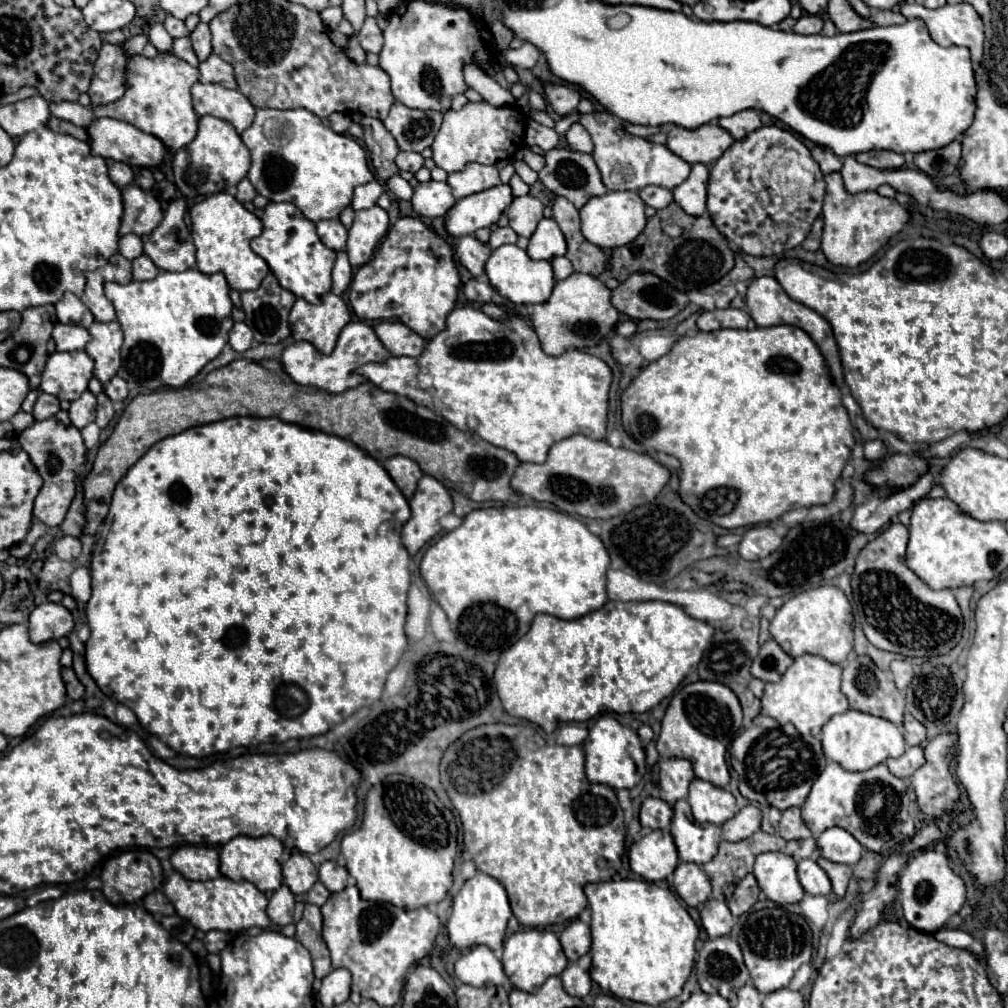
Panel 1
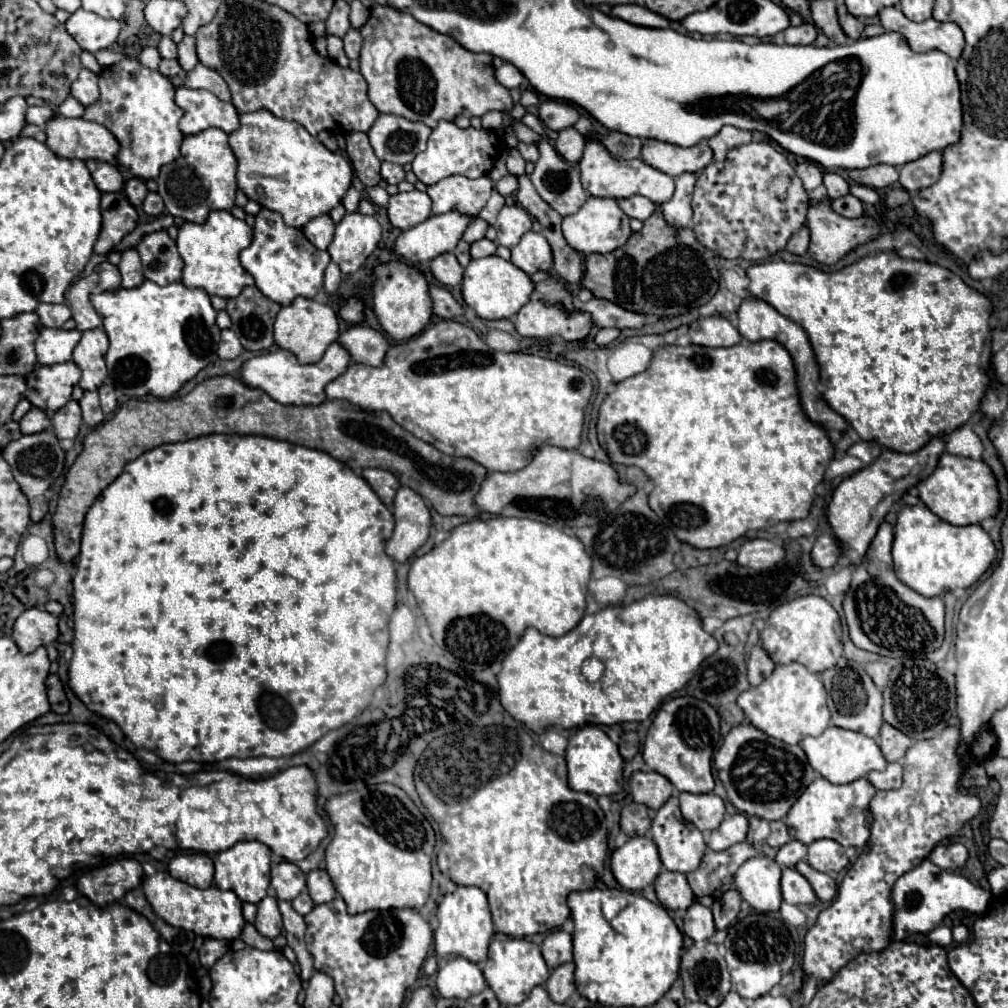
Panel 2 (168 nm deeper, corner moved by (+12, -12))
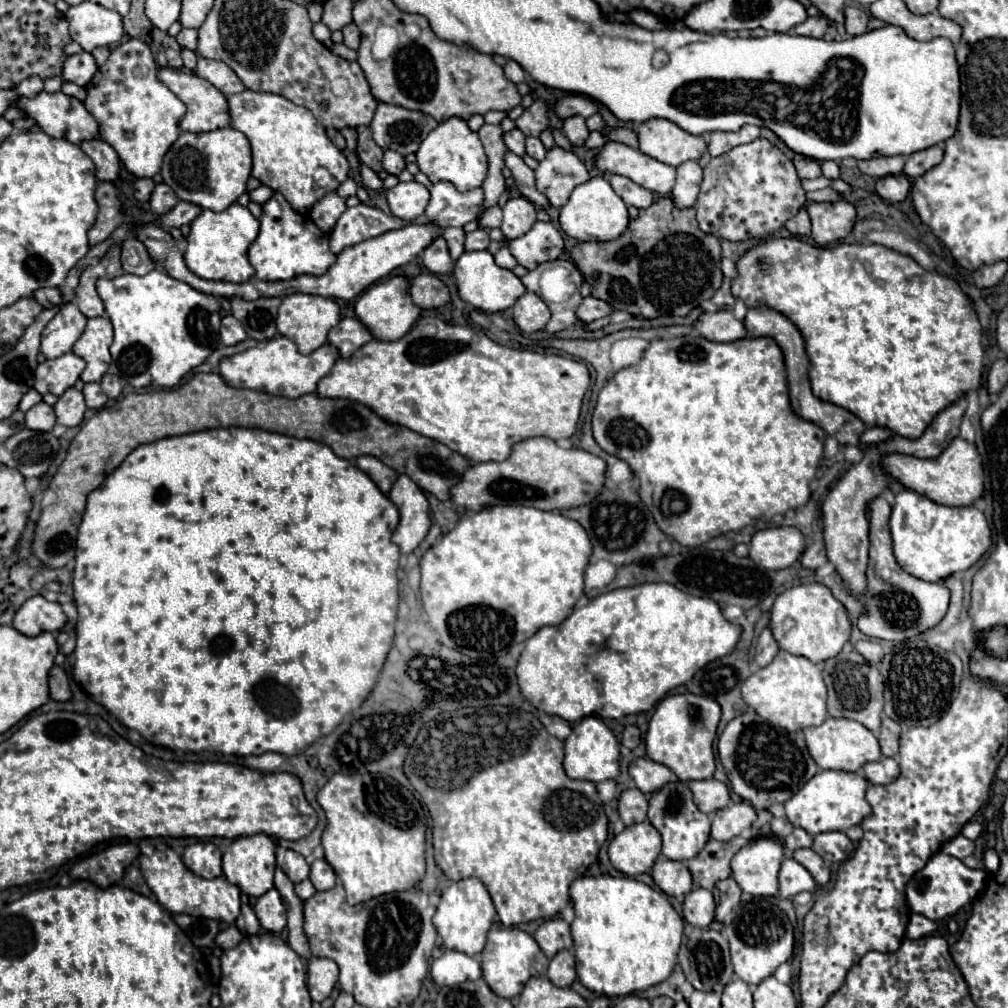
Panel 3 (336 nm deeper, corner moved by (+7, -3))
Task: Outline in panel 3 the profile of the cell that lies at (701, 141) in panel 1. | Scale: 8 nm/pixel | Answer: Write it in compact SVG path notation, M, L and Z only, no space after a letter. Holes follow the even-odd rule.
M648 120L638 126L640 152L670 164L680 166L686 160L698 160L708 144L702 136L684 132L670 120Z

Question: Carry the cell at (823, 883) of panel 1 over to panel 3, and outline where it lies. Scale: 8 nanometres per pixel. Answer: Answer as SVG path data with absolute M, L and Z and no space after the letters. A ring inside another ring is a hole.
M786 858L782 862L778 882L780 882L782 898L792 898L800 892L814 892L816 888L816 882L810 876L810 872L802 864L798 864L794 858Z

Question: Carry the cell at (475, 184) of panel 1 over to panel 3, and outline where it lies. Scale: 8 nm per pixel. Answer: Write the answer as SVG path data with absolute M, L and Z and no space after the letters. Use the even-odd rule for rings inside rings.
M436 182L430 188L430 204L426 208L428 220L440 228L464 226L484 210L484 192L474 188L470 192L458 192L452 182Z

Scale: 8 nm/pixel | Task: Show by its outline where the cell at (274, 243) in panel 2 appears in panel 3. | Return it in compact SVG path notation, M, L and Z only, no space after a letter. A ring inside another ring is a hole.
M278 192L266 204L262 204L260 234L250 244L248 258L256 270L256 278L262 282L292 280L302 274L322 276L336 262L336 254L332 254L328 248L328 234L316 228L306 214L292 210Z

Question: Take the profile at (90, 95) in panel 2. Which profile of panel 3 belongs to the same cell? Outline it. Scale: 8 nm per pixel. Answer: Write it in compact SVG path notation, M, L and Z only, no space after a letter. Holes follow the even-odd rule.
M90 52L68 56L64 62L64 80L74 82L78 86L88 86L94 72L98 70L98 64Z

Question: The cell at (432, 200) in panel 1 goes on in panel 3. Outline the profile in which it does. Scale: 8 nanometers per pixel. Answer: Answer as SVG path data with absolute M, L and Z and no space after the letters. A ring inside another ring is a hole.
M416 180L398 182L394 188L390 188L386 192L386 196L388 196L390 212L396 218L402 218L406 222L412 222L418 216L422 216L426 206L428 206L428 202L430 202L428 188L418 184Z

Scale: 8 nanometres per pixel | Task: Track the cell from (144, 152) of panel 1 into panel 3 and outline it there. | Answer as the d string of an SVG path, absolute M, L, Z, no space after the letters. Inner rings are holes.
M40 92L40 96L28 100L28 98L20 98L16 102L18 108L24 108L26 116L34 118L38 122L38 126L50 136L50 138L64 138L72 144L80 144L84 140L92 140L92 138L98 138L100 136L100 126L96 122L96 118L84 108L84 104L76 98L70 98L70 96L64 96L62 92L56 92L56 94L48 94L48 92Z

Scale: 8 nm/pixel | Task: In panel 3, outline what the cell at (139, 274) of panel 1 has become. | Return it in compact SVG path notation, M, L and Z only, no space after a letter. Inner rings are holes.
M130 236L124 240L124 244L122 244L122 268L124 268L124 272L144 276L154 266L156 266L154 260L150 258L146 246L138 238Z

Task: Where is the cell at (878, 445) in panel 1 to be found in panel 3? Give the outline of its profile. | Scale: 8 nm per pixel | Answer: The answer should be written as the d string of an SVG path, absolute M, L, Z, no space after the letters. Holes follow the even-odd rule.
M868 428L864 430L864 434L860 436L860 444L862 446L870 446L870 444L878 444L884 442L892 432L888 428Z

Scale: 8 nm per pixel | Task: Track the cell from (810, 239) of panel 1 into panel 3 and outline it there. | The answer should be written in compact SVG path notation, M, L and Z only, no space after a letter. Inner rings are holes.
M802 208L792 220L788 220L786 224L786 230L792 234L792 236L810 236L810 216L806 212L806 208Z

